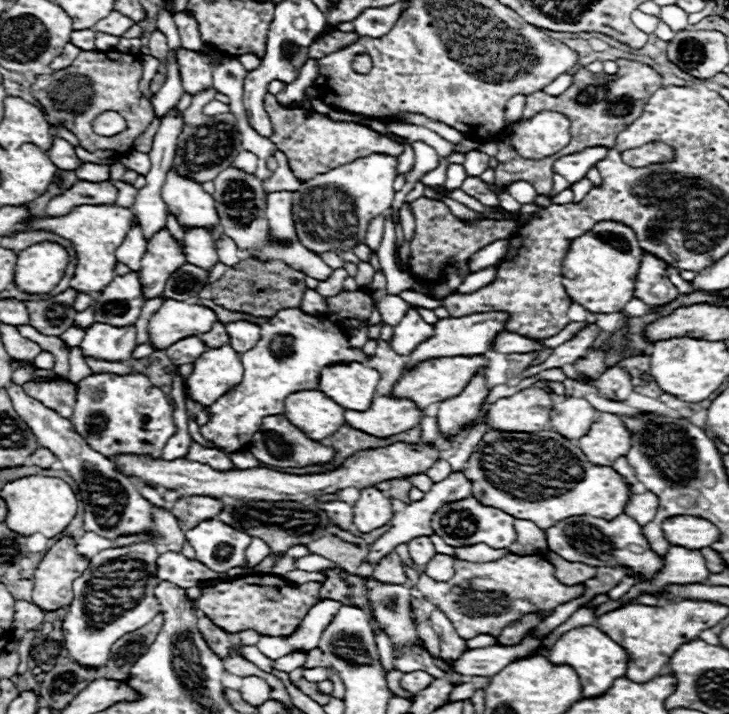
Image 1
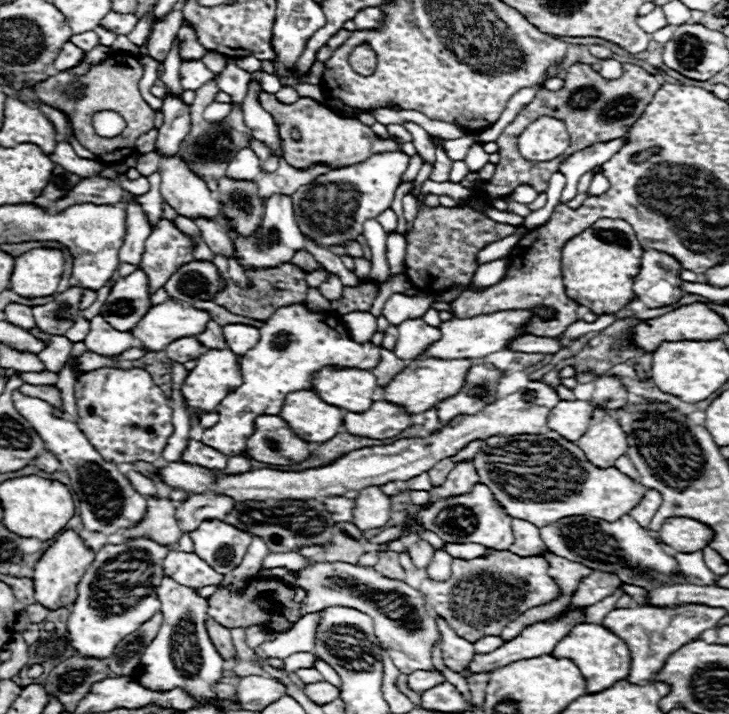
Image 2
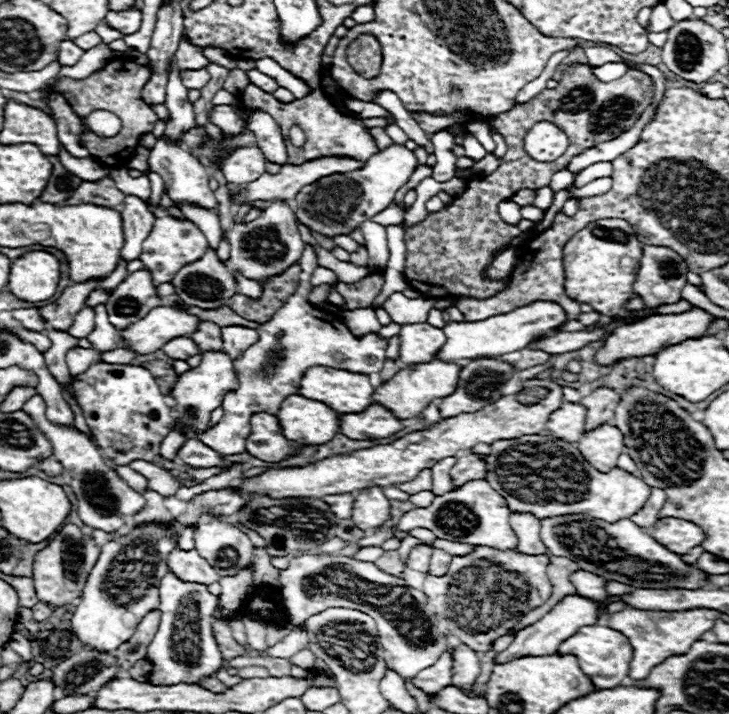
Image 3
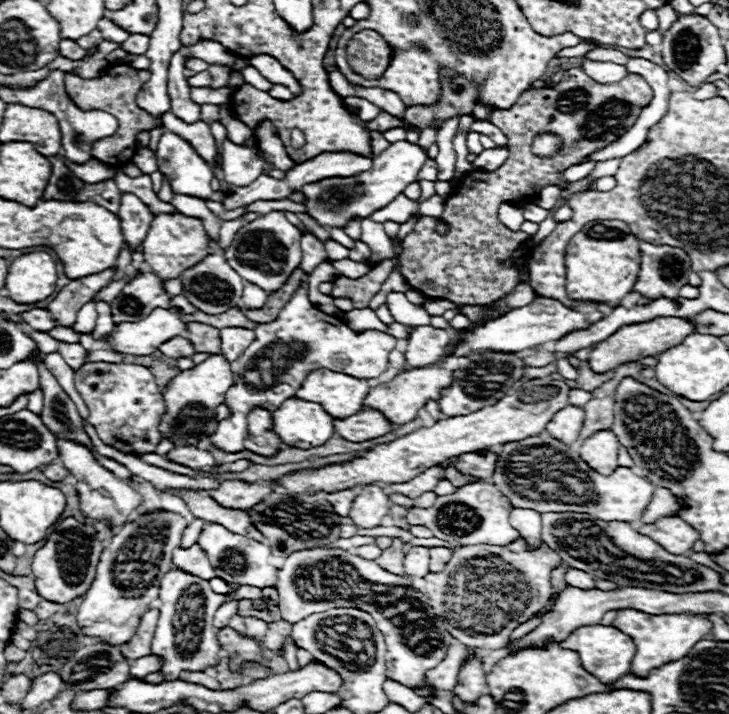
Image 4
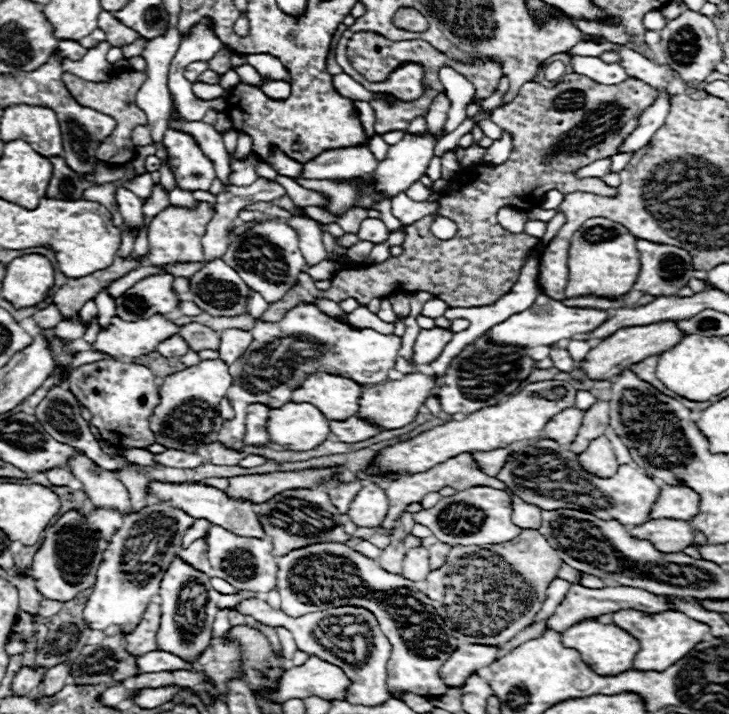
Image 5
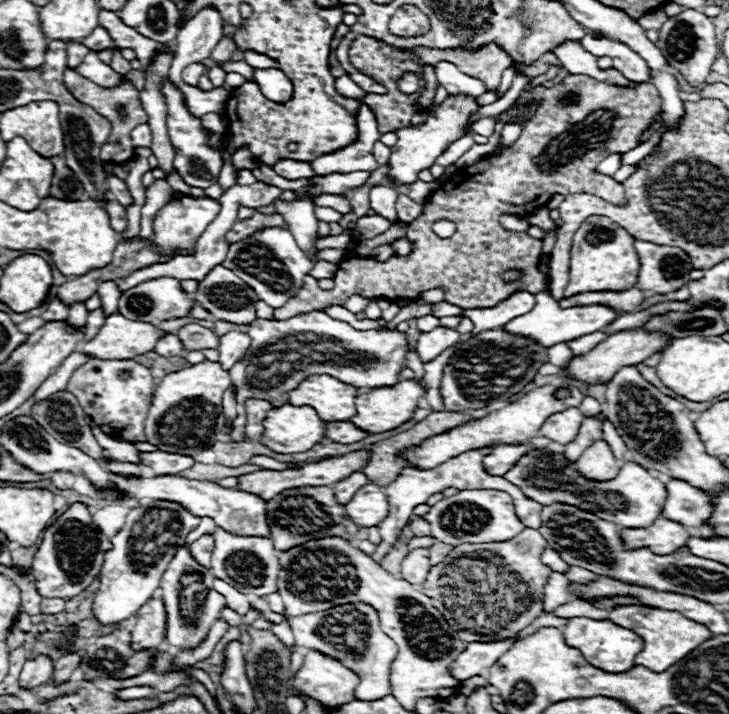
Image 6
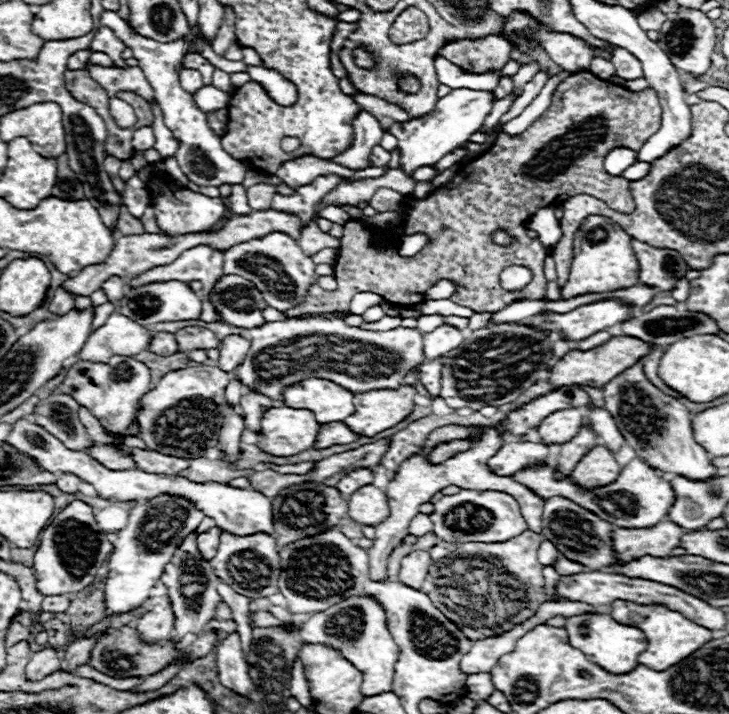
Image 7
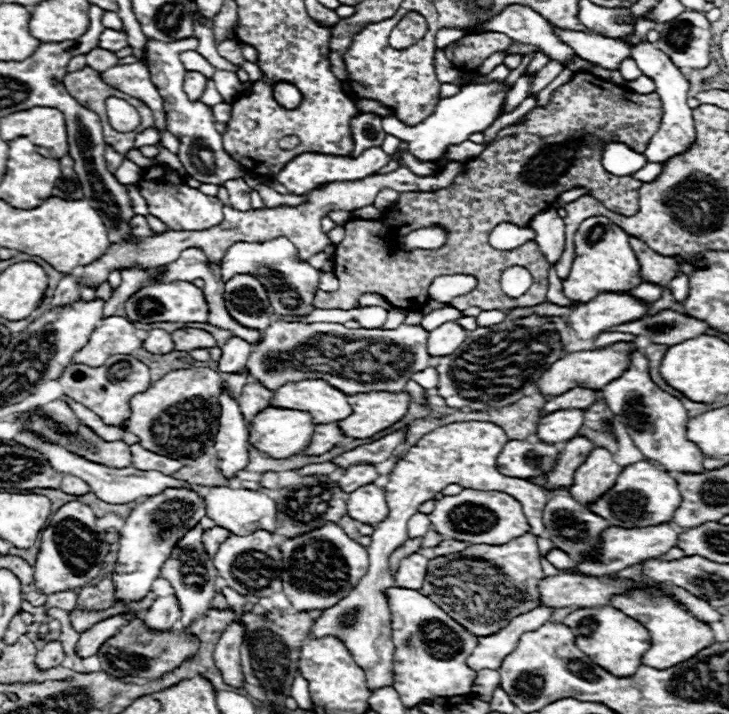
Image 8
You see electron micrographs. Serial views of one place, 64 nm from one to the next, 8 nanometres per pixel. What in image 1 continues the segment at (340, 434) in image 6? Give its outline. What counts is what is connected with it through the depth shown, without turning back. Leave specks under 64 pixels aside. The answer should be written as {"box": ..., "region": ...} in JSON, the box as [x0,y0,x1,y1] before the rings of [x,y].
{"box":[346,396,422,438],"region":[[[380,396],[372,400],[368,412],[346,412],[346,424],[354,430],[366,432],[376,438],[388,438],[418,426],[422,410],[418,410],[410,400],[392,400],[390,396]]]}

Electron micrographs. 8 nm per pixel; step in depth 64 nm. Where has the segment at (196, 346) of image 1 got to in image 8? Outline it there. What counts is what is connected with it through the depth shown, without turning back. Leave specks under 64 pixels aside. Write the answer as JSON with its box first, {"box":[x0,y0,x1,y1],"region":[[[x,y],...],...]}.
{"box":[142,330,174,352],"region":[[[150,330],[148,336],[144,338],[142,348],[148,350],[148,352],[172,352],[174,342],[172,342],[172,336],[168,332],[164,332],[164,330]]]}

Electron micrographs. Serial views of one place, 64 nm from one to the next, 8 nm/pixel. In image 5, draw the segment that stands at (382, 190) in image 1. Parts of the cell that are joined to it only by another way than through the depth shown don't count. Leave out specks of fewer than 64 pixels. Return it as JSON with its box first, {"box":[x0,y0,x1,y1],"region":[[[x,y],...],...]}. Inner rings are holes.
{"box":[296,132,440,214],"region":[[[404,132],[404,138],[398,144],[390,146],[388,158],[378,162],[376,172],[368,174],[364,182],[374,178],[374,188],[384,190],[388,196],[404,192],[426,172],[430,160],[434,158],[434,146],[438,140],[440,138],[428,132],[422,132],[418,136]],[[298,178],[296,180],[300,186],[308,188],[308,190],[316,190],[316,192],[324,192],[332,198],[332,204],[328,206],[330,212],[334,214],[344,214],[352,204],[362,204],[366,208],[372,208],[374,204],[374,196],[372,196],[372,188],[366,194],[360,194],[358,188],[360,186],[348,186],[348,184],[334,184],[332,180],[306,180],[306,178]]]}

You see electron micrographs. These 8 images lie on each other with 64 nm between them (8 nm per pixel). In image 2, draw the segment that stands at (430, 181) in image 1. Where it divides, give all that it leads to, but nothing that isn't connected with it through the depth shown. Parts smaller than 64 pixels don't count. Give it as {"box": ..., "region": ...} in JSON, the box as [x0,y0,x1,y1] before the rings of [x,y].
{"box":[430,146,452,182],"region":[[[436,146],[436,164],[430,178],[434,182],[446,182],[450,178],[450,166],[452,166],[452,160],[448,158],[446,150],[442,146]]]}

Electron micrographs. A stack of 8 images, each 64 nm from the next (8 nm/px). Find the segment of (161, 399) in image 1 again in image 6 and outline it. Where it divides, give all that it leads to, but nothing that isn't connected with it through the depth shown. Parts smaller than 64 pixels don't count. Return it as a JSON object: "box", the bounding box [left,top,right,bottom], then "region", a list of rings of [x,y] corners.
{"box":[66,360,156,442],"region":[[[88,360],[74,370],[66,384],[66,392],[74,394],[86,414],[92,416],[96,426],[116,440],[144,442],[144,416],[150,408],[156,384],[146,366],[134,360]]]}

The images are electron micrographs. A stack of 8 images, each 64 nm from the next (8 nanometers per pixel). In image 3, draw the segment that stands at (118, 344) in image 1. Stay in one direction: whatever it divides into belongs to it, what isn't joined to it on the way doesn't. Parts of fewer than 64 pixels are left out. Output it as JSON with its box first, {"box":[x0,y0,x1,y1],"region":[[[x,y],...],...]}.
{"box":[88,304,120,350],"region":[[[104,304],[96,306],[96,320],[94,320],[94,330],[88,334],[88,340],[98,348],[98,350],[114,350],[116,344],[120,342],[120,330],[112,328],[108,320],[108,312]]]}

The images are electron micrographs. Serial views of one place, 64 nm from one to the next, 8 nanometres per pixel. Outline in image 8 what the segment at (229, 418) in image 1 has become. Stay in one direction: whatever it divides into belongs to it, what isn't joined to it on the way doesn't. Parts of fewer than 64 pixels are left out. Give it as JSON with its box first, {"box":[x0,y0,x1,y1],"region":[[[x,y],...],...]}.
{"box":[246,322,430,392],"region":[[[274,322],[248,358],[246,370],[272,392],[288,380],[320,378],[342,392],[402,392],[414,372],[430,366],[428,330],[400,324],[394,330],[348,330],[334,322]]]}

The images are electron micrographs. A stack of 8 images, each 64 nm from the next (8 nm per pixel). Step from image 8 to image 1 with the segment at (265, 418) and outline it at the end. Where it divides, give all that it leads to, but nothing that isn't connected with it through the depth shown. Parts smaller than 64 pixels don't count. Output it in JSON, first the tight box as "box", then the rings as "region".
{"box":[284,390,344,440],"region":[[[320,390],[294,392],[284,402],[284,416],[310,440],[324,440],[344,424],[344,408]]]}

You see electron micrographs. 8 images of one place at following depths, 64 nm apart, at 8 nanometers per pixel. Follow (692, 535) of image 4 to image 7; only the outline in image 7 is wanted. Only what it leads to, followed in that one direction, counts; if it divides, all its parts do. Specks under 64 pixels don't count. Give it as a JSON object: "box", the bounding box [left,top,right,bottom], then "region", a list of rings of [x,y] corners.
{"box":[612,520,686,564],"region":[[[662,520],[652,528],[614,528],[612,548],[620,564],[638,560],[640,556],[666,558],[680,546],[680,538],[686,530],[670,520]]]}

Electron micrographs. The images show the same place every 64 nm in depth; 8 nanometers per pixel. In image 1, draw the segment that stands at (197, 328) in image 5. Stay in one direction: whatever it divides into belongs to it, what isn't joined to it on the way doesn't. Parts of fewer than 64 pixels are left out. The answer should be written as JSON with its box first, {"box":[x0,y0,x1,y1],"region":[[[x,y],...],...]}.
{"box":[198,322,228,348],"region":[[[220,322],[212,324],[210,332],[204,332],[204,336],[198,336],[198,338],[200,338],[208,348],[220,348],[220,346],[228,344],[228,334],[226,334],[226,330],[224,330],[224,324],[220,324]]]}

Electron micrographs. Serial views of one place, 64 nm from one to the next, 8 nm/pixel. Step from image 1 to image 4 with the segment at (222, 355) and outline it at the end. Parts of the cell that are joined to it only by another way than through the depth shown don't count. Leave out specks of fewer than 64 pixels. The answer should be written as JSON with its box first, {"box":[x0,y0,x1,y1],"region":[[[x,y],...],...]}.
{"box":[158,354,234,446],"region":[[[212,354],[210,358],[196,364],[194,368],[174,376],[168,382],[168,386],[162,390],[166,404],[166,412],[162,414],[158,424],[158,432],[162,440],[170,440],[176,446],[186,446],[186,444],[198,446],[202,440],[210,438],[218,428],[218,420],[212,418],[212,412],[218,404],[224,402],[224,394],[232,384],[234,384],[234,376],[230,370],[230,362],[224,360],[224,356],[220,354]]]}

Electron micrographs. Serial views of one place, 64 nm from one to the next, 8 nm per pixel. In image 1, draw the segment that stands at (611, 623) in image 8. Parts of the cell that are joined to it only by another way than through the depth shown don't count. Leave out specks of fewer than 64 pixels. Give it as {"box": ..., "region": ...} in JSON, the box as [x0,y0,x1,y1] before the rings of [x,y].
{"box":[548,626,628,698],"region":[[[596,626],[572,628],[560,640],[556,640],[552,650],[548,652],[548,658],[554,664],[566,662],[572,668],[576,668],[576,672],[580,676],[580,682],[584,686],[584,692],[582,692],[584,698],[592,698],[592,696],[604,694],[614,684],[614,680],[616,678],[624,678],[626,670],[628,670],[628,654],[626,654],[626,650]]]}

